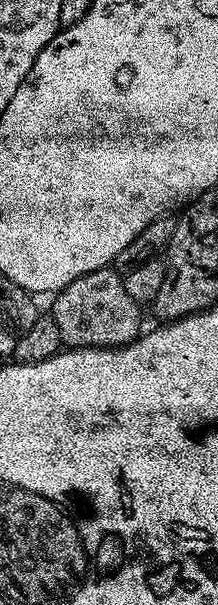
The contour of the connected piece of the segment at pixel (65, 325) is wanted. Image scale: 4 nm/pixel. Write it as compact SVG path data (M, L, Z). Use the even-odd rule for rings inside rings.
M115 268L90 271L55 294L50 310L52 321L58 327L61 342L69 349L115 349L128 345L141 336L142 307L126 295L124 278Z

